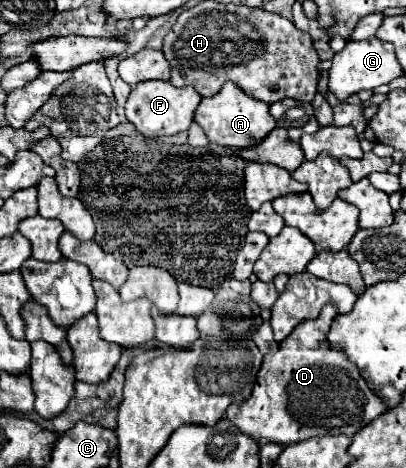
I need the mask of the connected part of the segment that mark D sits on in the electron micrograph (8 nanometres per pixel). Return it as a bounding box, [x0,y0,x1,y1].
[228,319,386,445]

